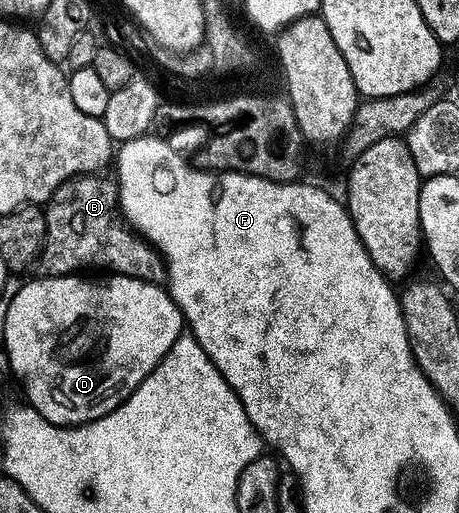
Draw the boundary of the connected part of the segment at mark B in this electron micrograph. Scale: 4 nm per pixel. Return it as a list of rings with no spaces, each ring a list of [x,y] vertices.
[[[84,176],[66,182],[60,190],[46,203],[47,244],[43,247],[41,266],[44,266],[46,277],[65,278],[78,275],[80,272],[110,272],[126,278],[136,278],[154,286],[163,286],[167,281],[167,264],[162,254],[151,246],[140,234],[132,230],[123,217],[119,206],[119,184],[114,177]]]

